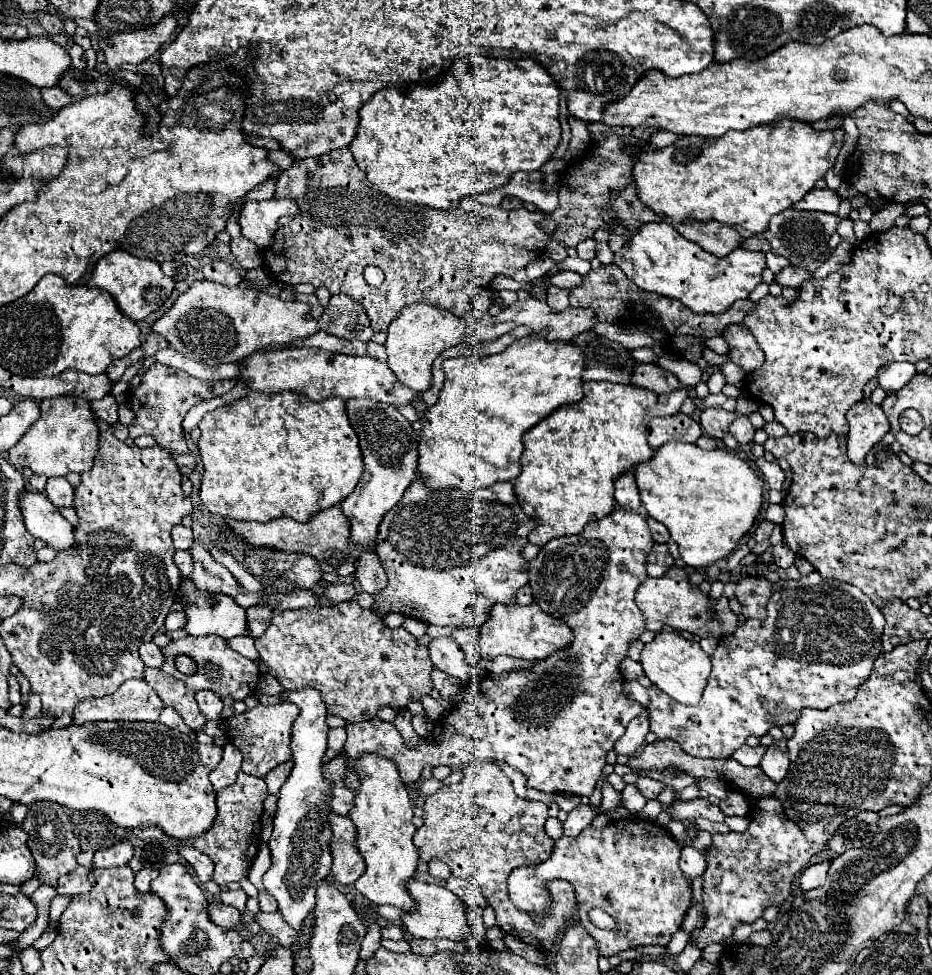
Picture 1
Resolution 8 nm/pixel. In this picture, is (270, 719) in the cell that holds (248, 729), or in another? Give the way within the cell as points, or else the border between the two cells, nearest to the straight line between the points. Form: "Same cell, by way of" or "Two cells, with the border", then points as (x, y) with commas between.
Same cell, by way of (259, 727)

